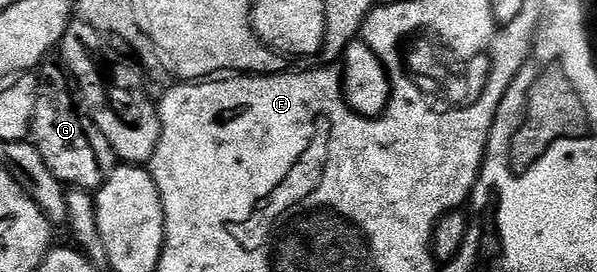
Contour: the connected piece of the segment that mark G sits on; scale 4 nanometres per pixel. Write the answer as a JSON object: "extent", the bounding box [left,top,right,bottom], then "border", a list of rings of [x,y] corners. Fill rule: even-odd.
{"extent":[31,58,119,190],"border":[[[53,58],[41,61],[37,78],[37,101],[33,115],[31,143],[43,154],[47,170],[69,188],[96,190],[102,188],[107,178],[118,167],[119,161],[113,155],[107,138],[95,126],[85,111],[85,105],[65,65]]]}

